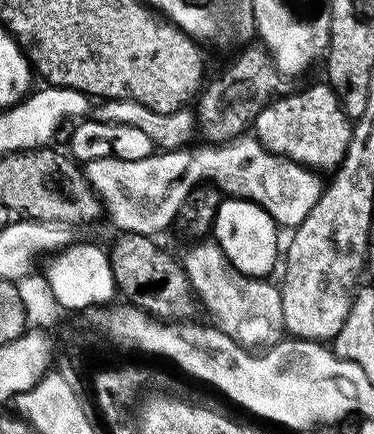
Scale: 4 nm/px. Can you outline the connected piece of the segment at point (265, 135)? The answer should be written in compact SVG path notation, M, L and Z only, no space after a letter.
M324 82L310 85L305 92L288 95L281 95L260 108L260 114L254 118L256 139L266 151L283 156L309 170L335 169L348 152L353 127L341 107L339 97Z

